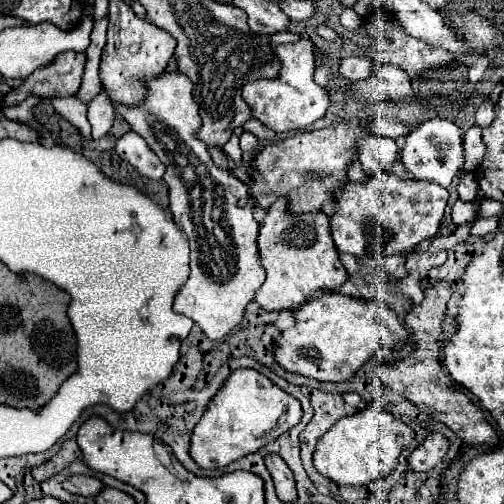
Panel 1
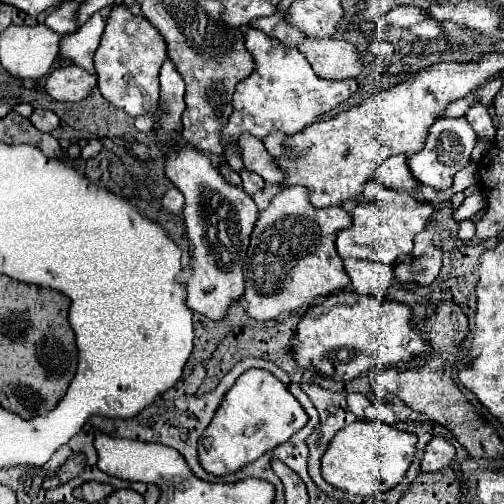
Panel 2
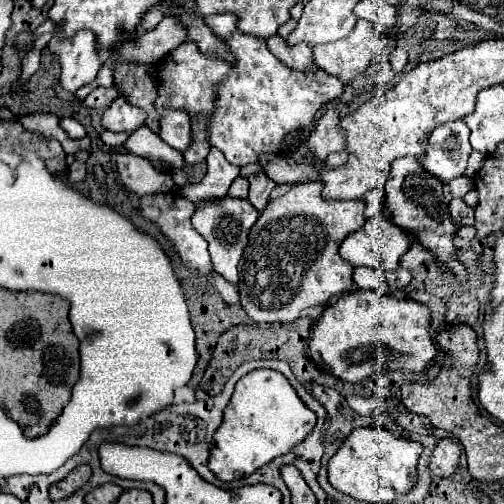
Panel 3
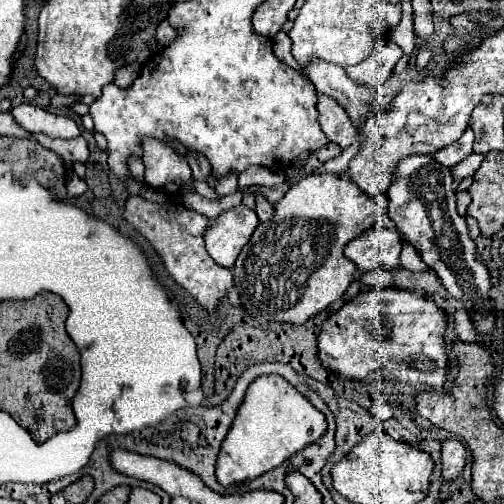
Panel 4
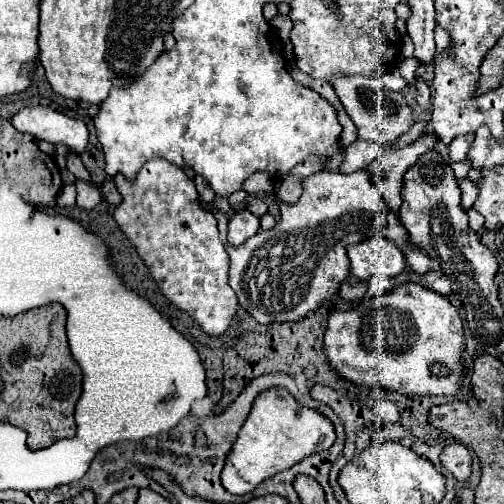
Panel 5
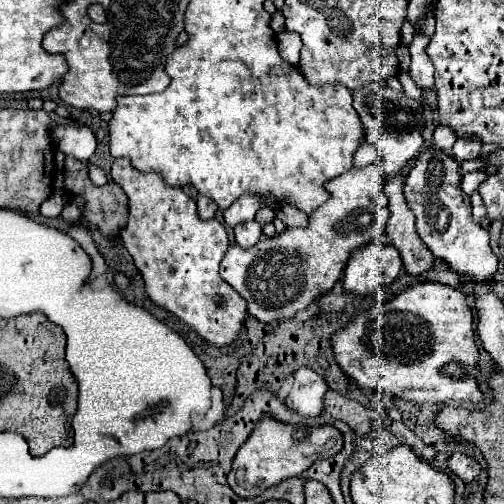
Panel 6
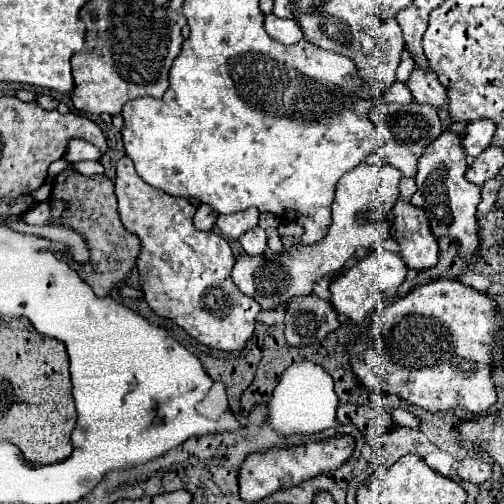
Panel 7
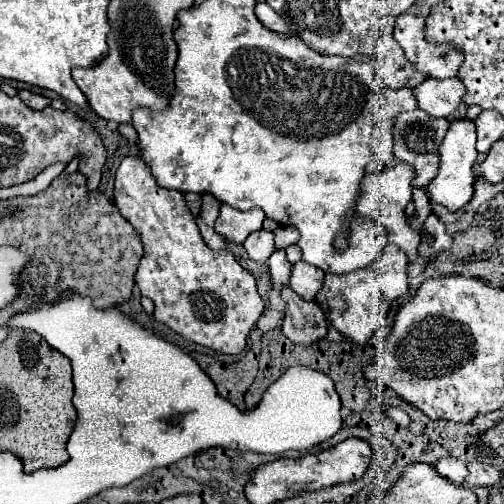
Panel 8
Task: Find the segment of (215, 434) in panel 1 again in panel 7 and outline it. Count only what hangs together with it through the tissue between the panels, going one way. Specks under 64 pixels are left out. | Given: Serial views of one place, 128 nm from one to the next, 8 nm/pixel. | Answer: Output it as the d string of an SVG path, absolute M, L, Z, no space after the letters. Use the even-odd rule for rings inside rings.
M336 434L328 440L310 442L306 446L288 446L288 448L274 446L264 452L254 452L252 456L244 458L244 464L240 464L240 476L238 476L240 498L244 502L258 502L276 490L296 486L322 472L336 470L350 458L352 450L354 450L354 438L348 434Z

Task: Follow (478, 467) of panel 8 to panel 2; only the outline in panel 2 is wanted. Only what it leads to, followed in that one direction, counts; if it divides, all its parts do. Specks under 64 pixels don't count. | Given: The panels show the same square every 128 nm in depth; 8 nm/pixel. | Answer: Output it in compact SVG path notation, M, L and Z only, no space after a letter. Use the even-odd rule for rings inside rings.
M434 436L428 446L426 446L426 452L420 460L420 468L422 472L436 472L436 470L442 470L452 458L454 458L454 446L442 438L442 436Z

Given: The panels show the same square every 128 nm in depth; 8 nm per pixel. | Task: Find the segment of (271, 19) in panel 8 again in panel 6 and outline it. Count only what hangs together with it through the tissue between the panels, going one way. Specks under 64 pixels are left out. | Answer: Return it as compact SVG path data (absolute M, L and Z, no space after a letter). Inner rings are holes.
M282 32L276 36L278 38L278 50L280 56L290 62L290 64L298 64L300 58L300 48L302 48L302 40L298 34L294 32Z

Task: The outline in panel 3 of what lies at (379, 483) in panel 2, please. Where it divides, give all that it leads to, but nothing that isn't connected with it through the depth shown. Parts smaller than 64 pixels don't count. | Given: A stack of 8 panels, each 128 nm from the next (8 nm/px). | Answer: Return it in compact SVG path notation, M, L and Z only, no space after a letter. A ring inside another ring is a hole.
M362 426L352 430L328 462L328 482L356 500L392 502L408 492L416 482L416 462L422 452L420 442L396 438L382 426Z

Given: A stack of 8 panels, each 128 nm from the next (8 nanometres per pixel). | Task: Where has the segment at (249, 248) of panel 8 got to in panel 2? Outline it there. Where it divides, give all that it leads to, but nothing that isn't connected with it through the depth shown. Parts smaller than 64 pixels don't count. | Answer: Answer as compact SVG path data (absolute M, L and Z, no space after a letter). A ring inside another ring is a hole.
M160 136L156 138L156 142L168 148L164 160L166 178L186 198L182 220L192 246L190 260L186 264L186 270L190 272L190 280L184 284L186 304L192 312L204 314L206 318L220 322L232 302L236 302L244 294L242 266L246 260L252 228L258 220L258 208L254 200L244 192L244 188L226 182L226 178L218 172L212 160L192 148L192 144L184 144L180 138L172 140L170 136Z

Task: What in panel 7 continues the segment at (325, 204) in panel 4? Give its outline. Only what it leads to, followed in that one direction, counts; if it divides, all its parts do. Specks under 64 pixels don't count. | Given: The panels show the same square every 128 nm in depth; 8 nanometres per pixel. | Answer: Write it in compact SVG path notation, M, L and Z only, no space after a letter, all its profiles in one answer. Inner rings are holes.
M358 164L358 168L346 172L336 184L336 196L332 204L332 222L326 236L316 244L296 242L296 248L290 252L274 254L266 248L260 256L242 254L236 258L232 268L234 284L258 304L262 312L274 310L278 306L286 308L292 296L308 296L318 280L324 276L336 276L350 262L354 252L362 246L372 246L378 240L390 238L392 226L392 208L400 198L398 182L402 174L392 166L376 164Z

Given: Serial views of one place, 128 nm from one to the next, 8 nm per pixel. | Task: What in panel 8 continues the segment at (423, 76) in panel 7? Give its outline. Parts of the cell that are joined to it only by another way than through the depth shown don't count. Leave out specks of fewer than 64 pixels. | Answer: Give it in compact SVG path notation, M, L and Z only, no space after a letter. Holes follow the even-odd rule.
M426 78L422 84L414 88L418 108L428 112L430 116L452 114L458 108L464 92L466 88L458 78L448 78L448 80Z

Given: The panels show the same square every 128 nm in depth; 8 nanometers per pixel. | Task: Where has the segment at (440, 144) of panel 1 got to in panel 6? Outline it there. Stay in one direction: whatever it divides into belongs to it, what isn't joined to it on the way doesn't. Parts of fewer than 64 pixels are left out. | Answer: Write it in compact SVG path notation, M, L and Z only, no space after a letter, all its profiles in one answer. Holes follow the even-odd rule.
M460 138L456 140L456 144L452 146L452 156L456 160L474 160L478 158L480 154L480 148L482 148L482 142L480 140L470 140L470 138Z

